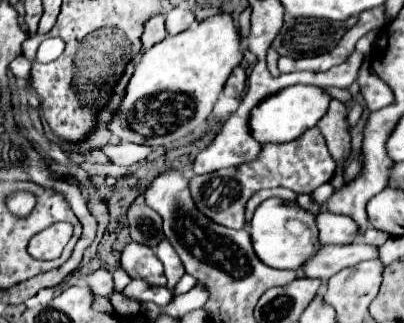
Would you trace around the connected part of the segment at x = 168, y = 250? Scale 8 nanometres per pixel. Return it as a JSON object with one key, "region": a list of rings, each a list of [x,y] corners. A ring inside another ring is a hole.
{"region":[[[166,239],[156,247],[156,255],[164,263],[164,273],[168,277],[168,287],[172,287],[186,273],[184,265],[182,265],[180,257],[176,255],[176,251],[172,251],[172,245]]]}

